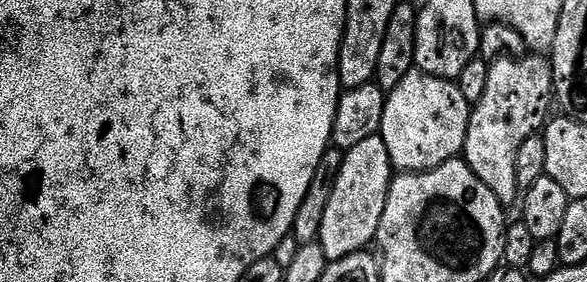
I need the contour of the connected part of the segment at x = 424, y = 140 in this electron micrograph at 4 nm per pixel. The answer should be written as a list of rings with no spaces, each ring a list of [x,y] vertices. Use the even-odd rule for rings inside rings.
[[[412,69],[399,80],[394,90],[388,91],[381,121],[381,139],[387,144],[387,152],[393,161],[394,171],[411,172],[437,166],[447,158],[460,155],[465,149],[469,127],[470,99],[466,98],[460,85],[448,78],[433,76],[419,69]]]

